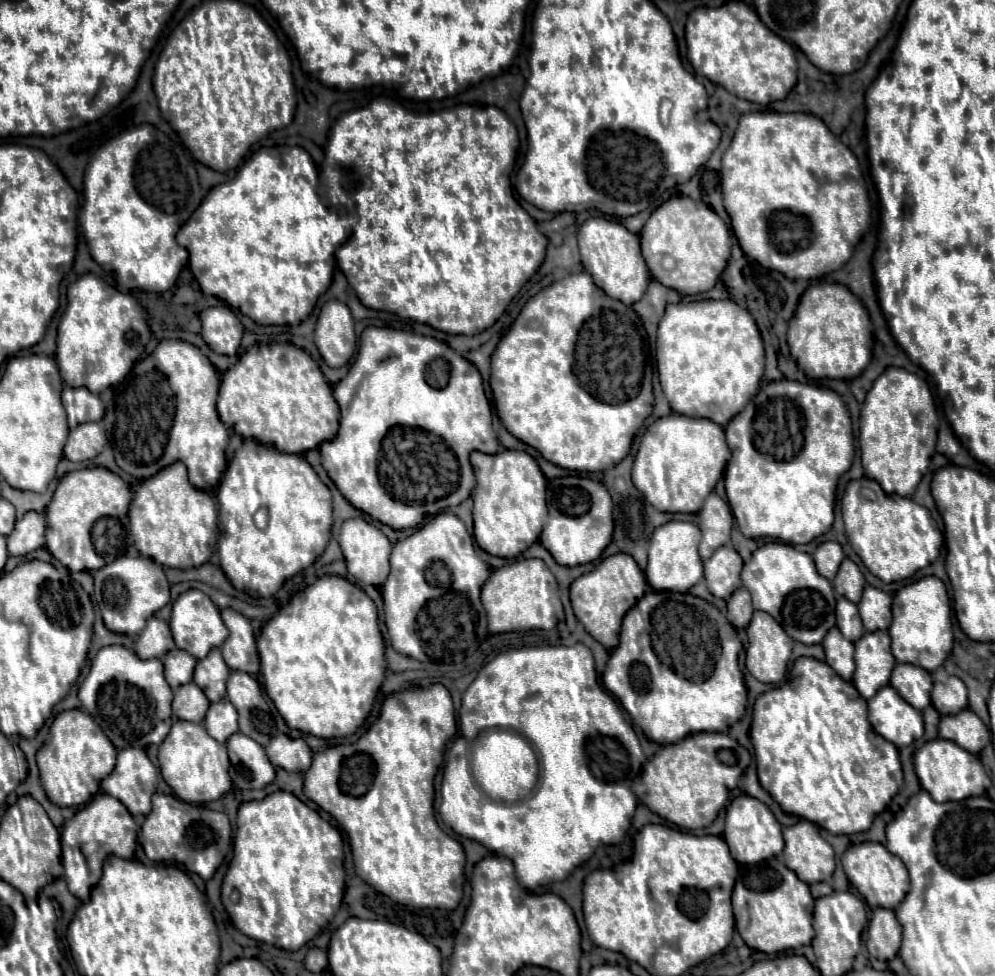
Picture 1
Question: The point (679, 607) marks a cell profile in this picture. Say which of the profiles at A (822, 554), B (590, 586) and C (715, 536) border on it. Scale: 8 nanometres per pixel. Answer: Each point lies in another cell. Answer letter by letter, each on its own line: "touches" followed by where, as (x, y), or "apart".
A: apart
B: touches (621, 623)
C: apart

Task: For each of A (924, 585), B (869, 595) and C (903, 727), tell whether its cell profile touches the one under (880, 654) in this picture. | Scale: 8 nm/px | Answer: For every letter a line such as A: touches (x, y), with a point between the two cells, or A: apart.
A: touches (890, 647)
B: touches (876, 629)
C: touches (877, 691)

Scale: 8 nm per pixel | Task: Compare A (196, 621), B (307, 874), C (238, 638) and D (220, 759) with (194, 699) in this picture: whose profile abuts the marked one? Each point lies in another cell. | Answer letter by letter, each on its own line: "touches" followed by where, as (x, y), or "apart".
A: apart
B: apart
C: apart
D: touches (188, 720)

